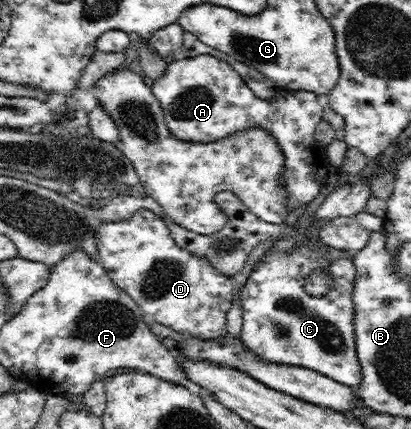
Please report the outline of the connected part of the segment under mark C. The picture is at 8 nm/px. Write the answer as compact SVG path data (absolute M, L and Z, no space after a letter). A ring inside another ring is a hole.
M301 242L285 252L270 248L258 261L240 295L243 316L240 339L244 346L265 362L311 369L342 385L357 388L361 384L362 368L357 358L354 332L353 288L357 272L352 258L328 262L316 250L308 248L307 243ZM315 270L324 270L334 279L333 289L325 297L313 297L305 292L305 280Z

